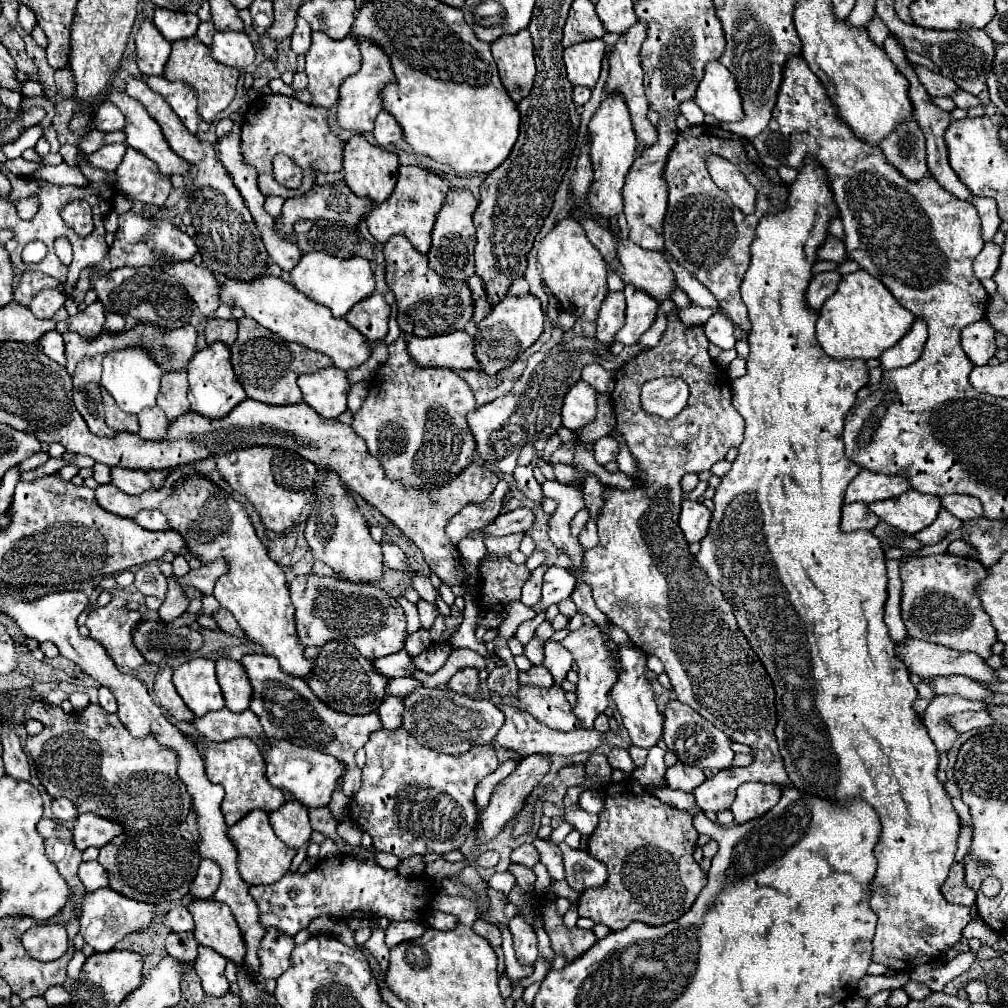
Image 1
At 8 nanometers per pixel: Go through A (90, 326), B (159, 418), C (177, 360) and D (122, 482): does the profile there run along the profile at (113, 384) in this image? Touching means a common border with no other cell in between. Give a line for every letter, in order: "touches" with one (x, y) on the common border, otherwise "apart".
A: apart
B: touches (145, 408)
C: touches (141, 349)
D: apart

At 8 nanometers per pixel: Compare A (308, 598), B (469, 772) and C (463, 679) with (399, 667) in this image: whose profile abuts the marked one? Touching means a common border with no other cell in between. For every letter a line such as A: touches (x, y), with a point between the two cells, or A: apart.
A: touches (388, 654)
B: apart
C: apart

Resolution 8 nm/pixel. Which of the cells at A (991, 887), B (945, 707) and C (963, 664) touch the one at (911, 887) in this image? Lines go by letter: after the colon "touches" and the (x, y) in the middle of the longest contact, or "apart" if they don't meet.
A: apart
B: touches (929, 736)
C: touches (902, 660)

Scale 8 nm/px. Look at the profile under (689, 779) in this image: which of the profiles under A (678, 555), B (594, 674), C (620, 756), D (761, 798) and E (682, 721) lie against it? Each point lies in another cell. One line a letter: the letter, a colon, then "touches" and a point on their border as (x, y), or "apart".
A: touches (698, 785)
B: apart
C: apart
D: apart
E: touches (691, 765)

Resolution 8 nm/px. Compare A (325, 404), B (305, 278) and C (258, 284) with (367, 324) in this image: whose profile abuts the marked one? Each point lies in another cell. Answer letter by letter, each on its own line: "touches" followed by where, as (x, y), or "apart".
A: apart
B: touches (358, 303)
C: touches (356, 329)

